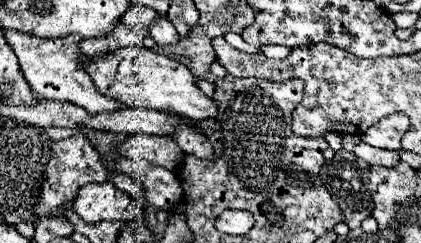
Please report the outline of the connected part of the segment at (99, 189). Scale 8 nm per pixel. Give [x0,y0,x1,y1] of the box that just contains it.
[74,182,144,224]

